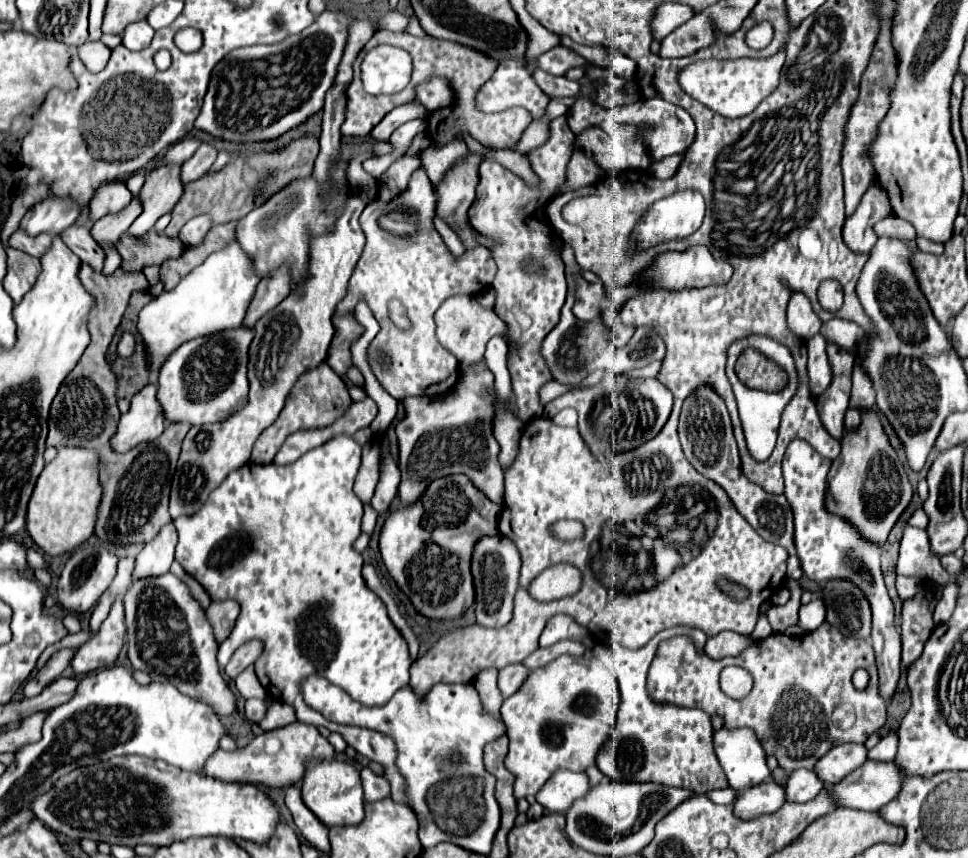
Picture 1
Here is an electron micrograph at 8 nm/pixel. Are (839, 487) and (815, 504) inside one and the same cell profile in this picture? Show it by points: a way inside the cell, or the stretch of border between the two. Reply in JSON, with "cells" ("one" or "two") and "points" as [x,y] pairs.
{"cells":"two","points":[[832,461],[832,466],[827,476],[827,510],[831,514],[835,514],[836,517],[843,518],[844,521],[849,522],[863,538]]}

